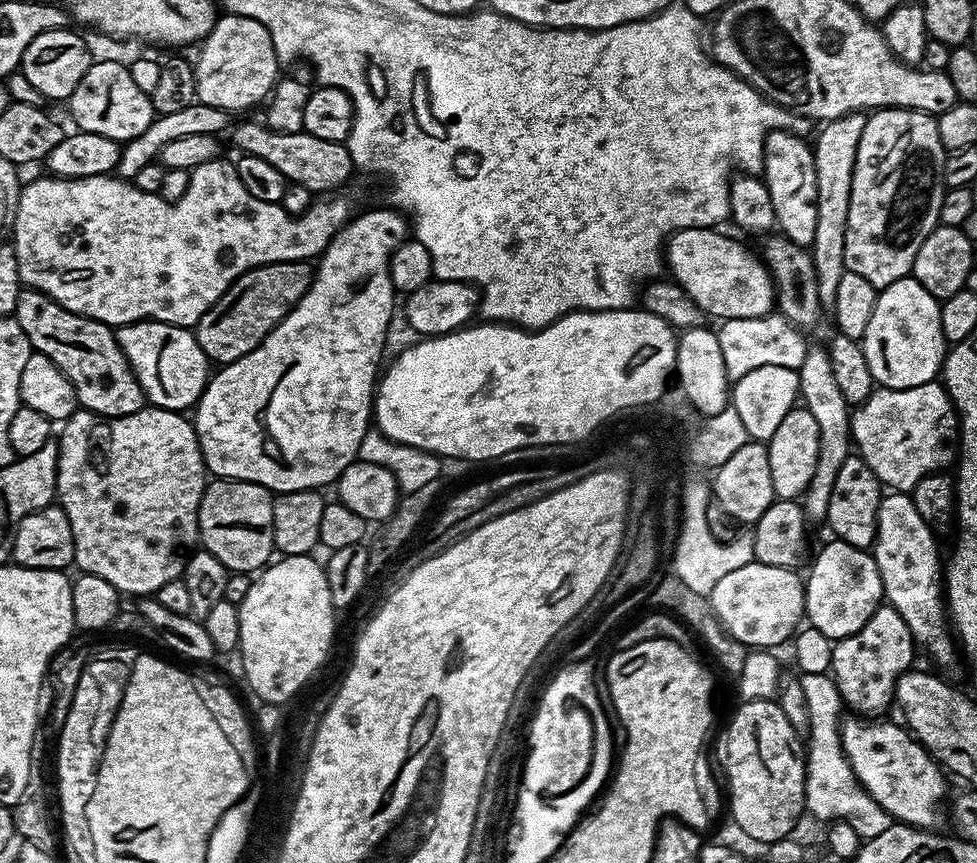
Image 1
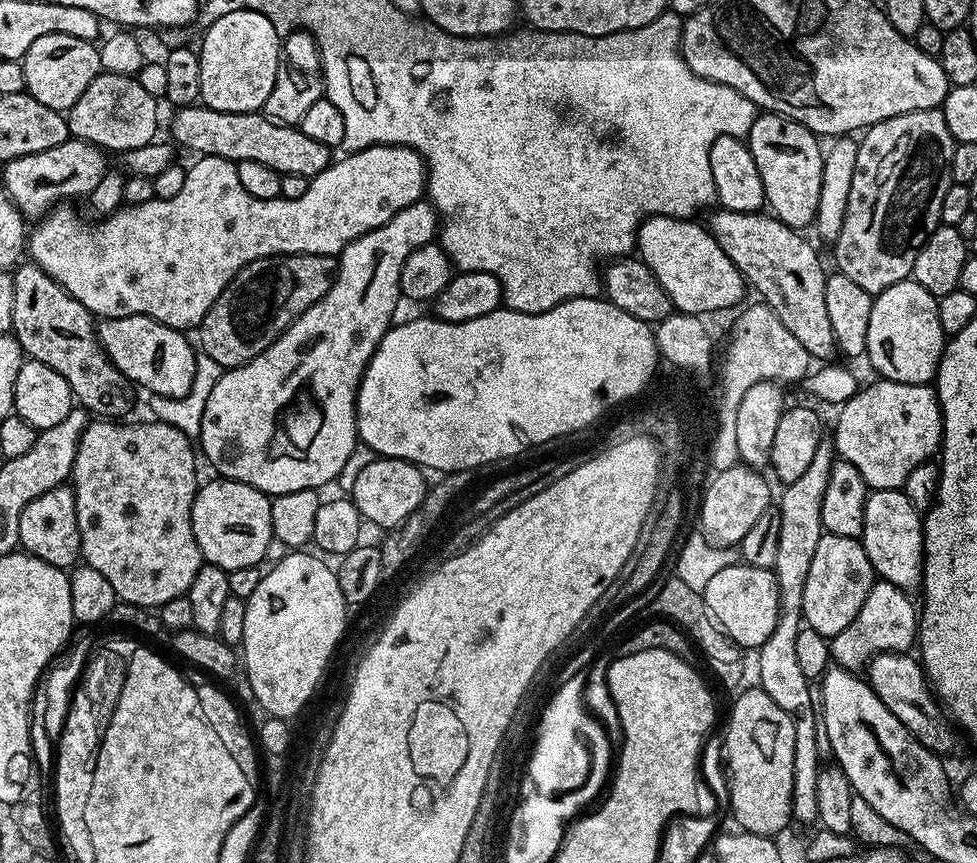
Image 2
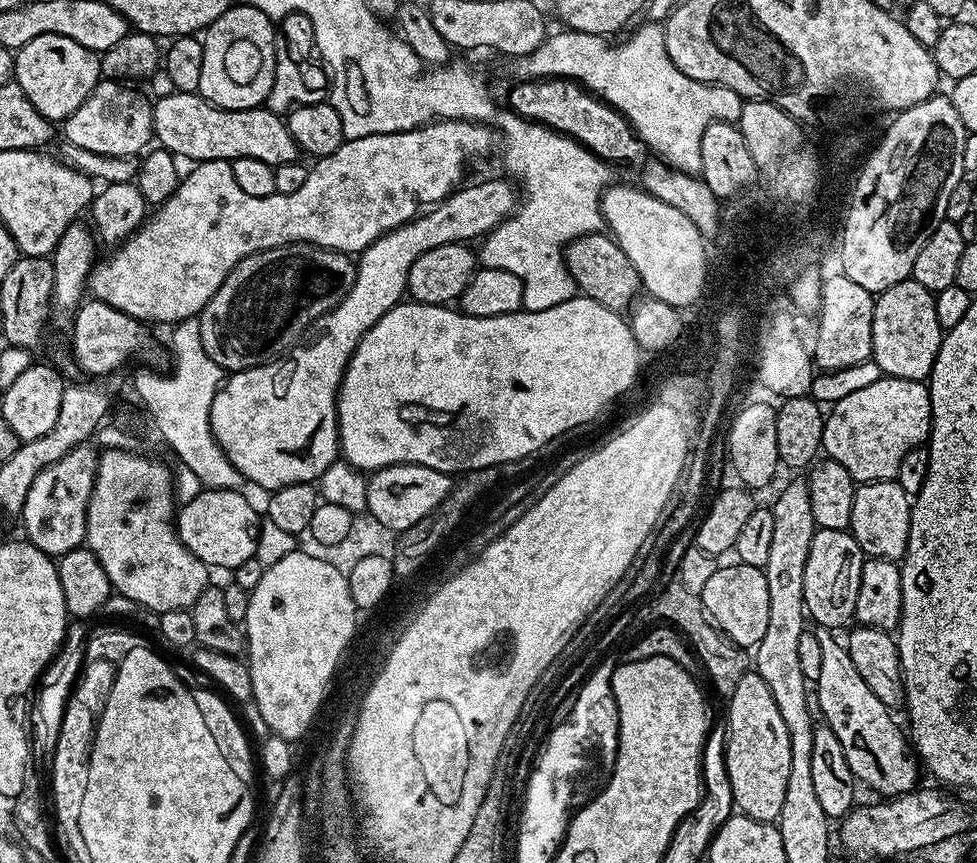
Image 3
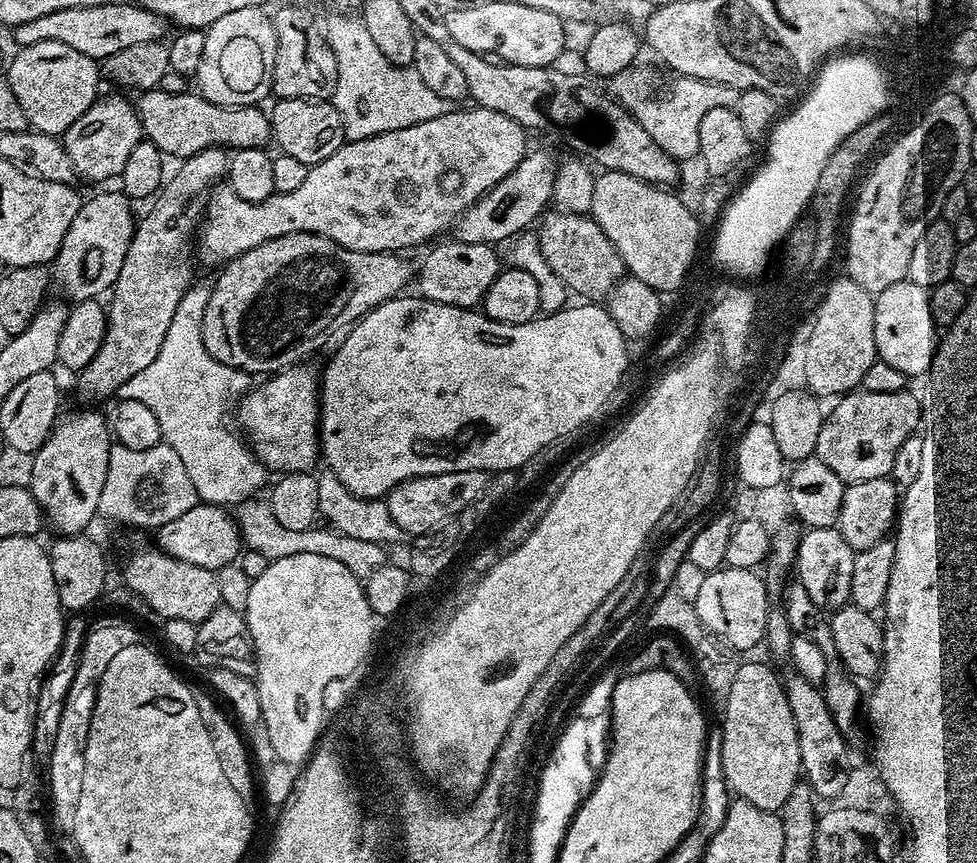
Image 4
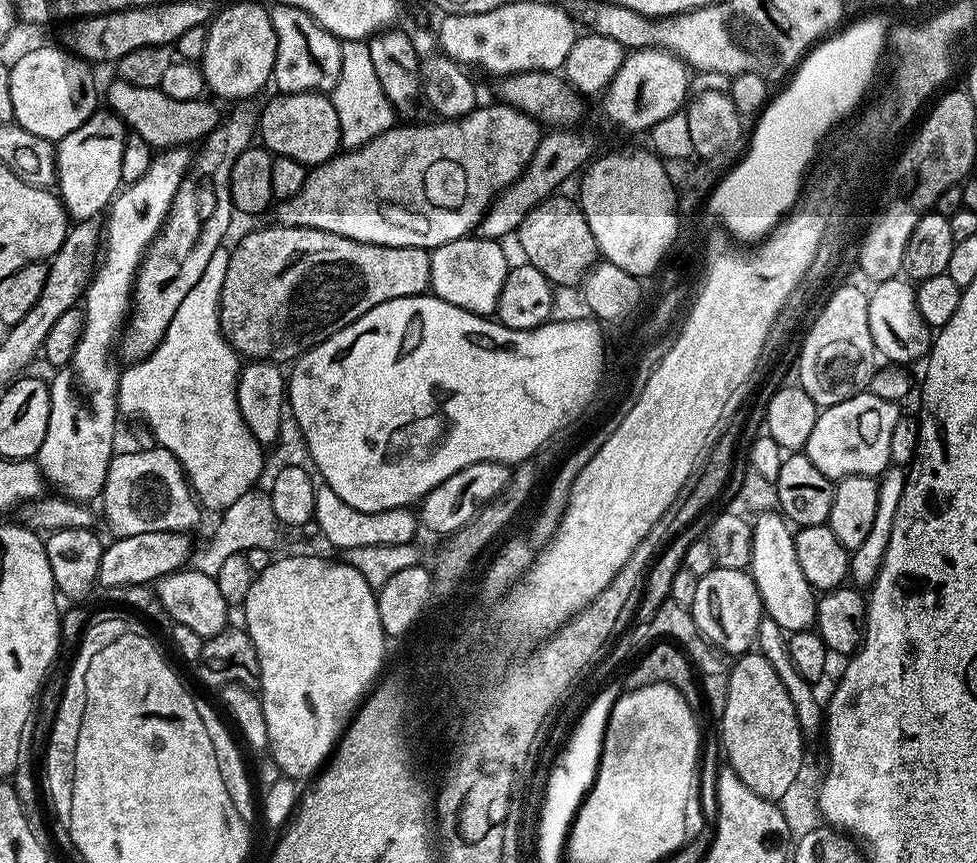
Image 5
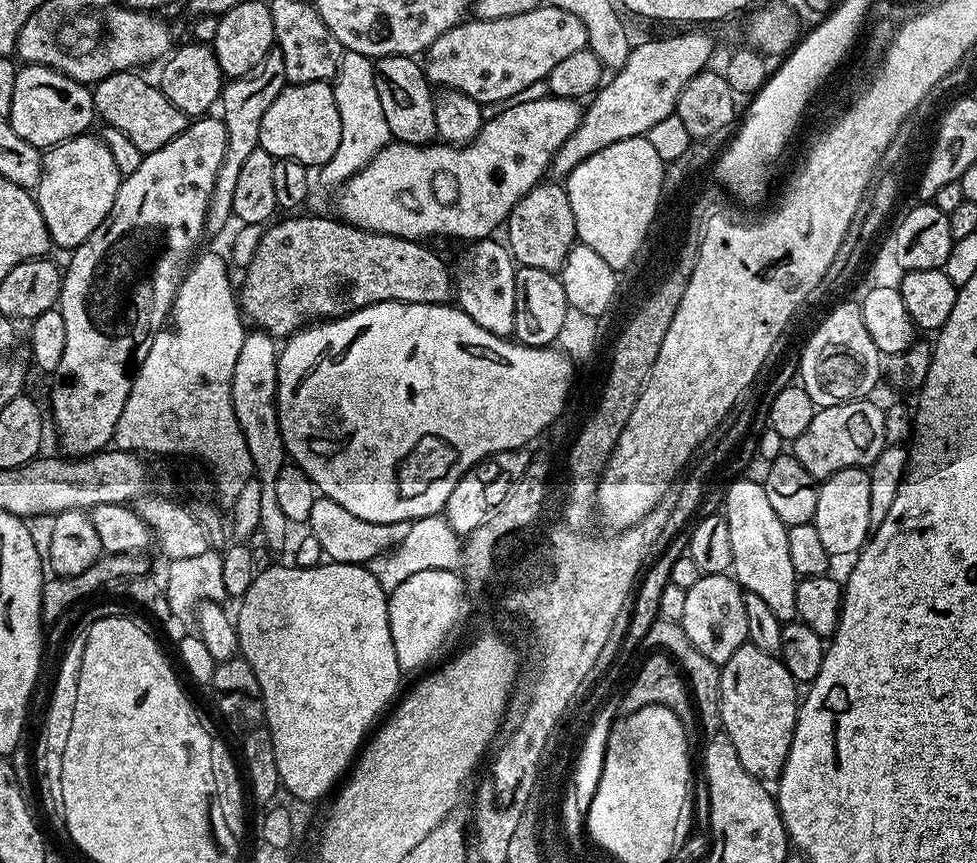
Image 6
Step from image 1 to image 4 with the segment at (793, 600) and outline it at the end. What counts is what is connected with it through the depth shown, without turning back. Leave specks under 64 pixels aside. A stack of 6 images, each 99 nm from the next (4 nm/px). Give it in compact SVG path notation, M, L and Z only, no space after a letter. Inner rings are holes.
M721 567L705 575L702 590L698 590L698 598L694 601L698 618L709 632L736 650L752 648L764 638L770 597L767 583L756 575L750 568Z

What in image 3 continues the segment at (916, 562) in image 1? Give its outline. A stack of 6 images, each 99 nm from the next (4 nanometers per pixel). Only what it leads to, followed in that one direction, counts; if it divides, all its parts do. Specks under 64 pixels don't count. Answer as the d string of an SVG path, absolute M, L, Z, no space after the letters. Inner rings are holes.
M875 480L860 484L854 494L854 510L850 510L848 528L865 557L880 556L883 560L903 561L910 538L912 500L895 480Z

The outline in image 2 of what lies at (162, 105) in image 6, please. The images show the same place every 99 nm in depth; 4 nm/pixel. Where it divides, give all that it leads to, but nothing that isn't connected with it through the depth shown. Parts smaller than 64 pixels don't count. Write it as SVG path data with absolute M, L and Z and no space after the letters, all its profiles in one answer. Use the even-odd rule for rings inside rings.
M189 106L179 109L172 120L172 136L181 149L189 148L200 156L217 156L233 162L245 160L246 162L262 162L262 166L270 166L275 172L281 174L302 174L306 177L317 176L333 163L333 149L327 148L322 142L314 142L314 138L306 138L306 134L300 132L299 127L279 124L275 120L267 118L260 112L219 112L213 108L203 106Z

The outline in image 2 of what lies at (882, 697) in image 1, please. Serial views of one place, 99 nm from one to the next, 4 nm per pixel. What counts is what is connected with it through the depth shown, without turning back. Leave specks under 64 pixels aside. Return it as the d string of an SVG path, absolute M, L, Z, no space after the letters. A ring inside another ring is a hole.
M877 579L872 585L862 610L854 614L854 622L846 626L837 636L831 637L832 659L839 667L849 670L860 670L883 652L908 652L918 640L918 608L907 597L905 589L890 582Z

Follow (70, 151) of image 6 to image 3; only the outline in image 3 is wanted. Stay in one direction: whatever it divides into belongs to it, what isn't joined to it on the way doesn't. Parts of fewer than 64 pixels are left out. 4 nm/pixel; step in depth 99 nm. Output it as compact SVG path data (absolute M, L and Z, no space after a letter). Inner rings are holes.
M101 79L86 102L82 102L82 106L63 121L63 139L74 146L82 146L82 150L94 150L94 154L136 156L143 153L149 147L148 139L151 141L154 136L153 101L143 91L135 92L132 88L135 87L119 80Z

